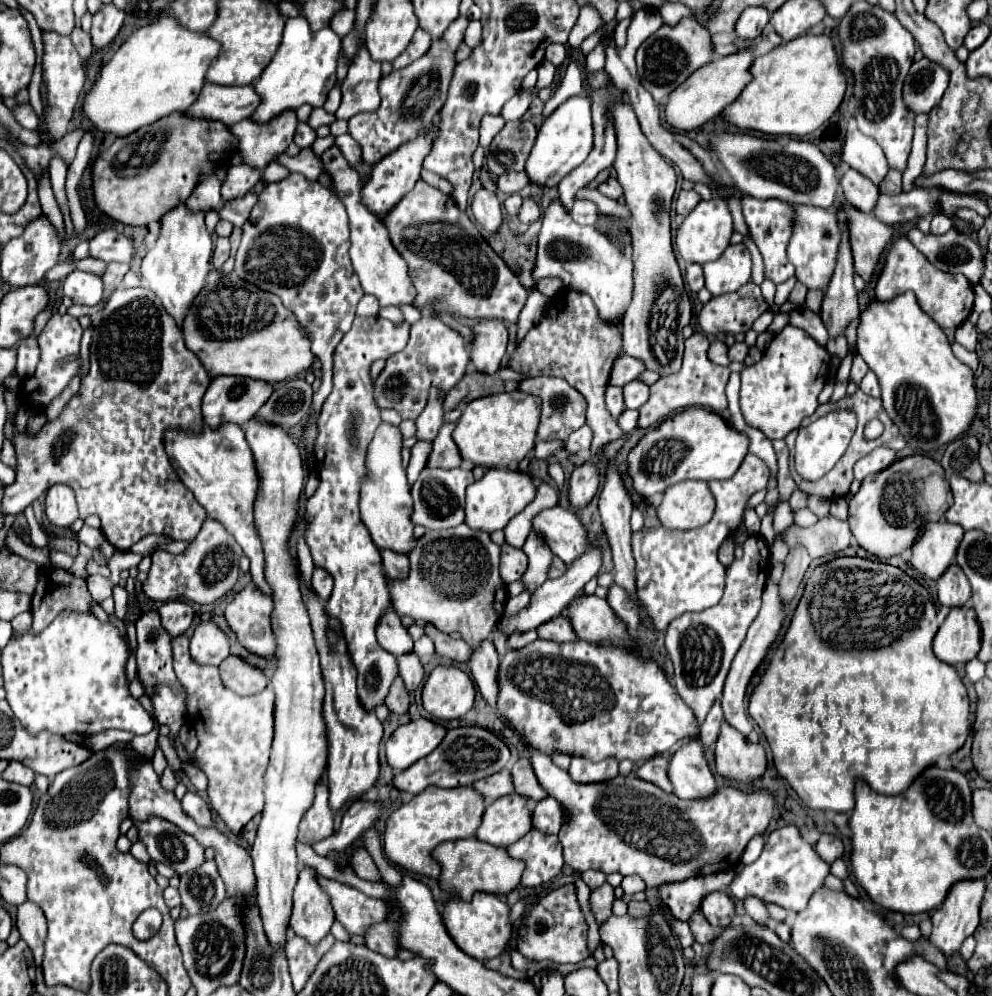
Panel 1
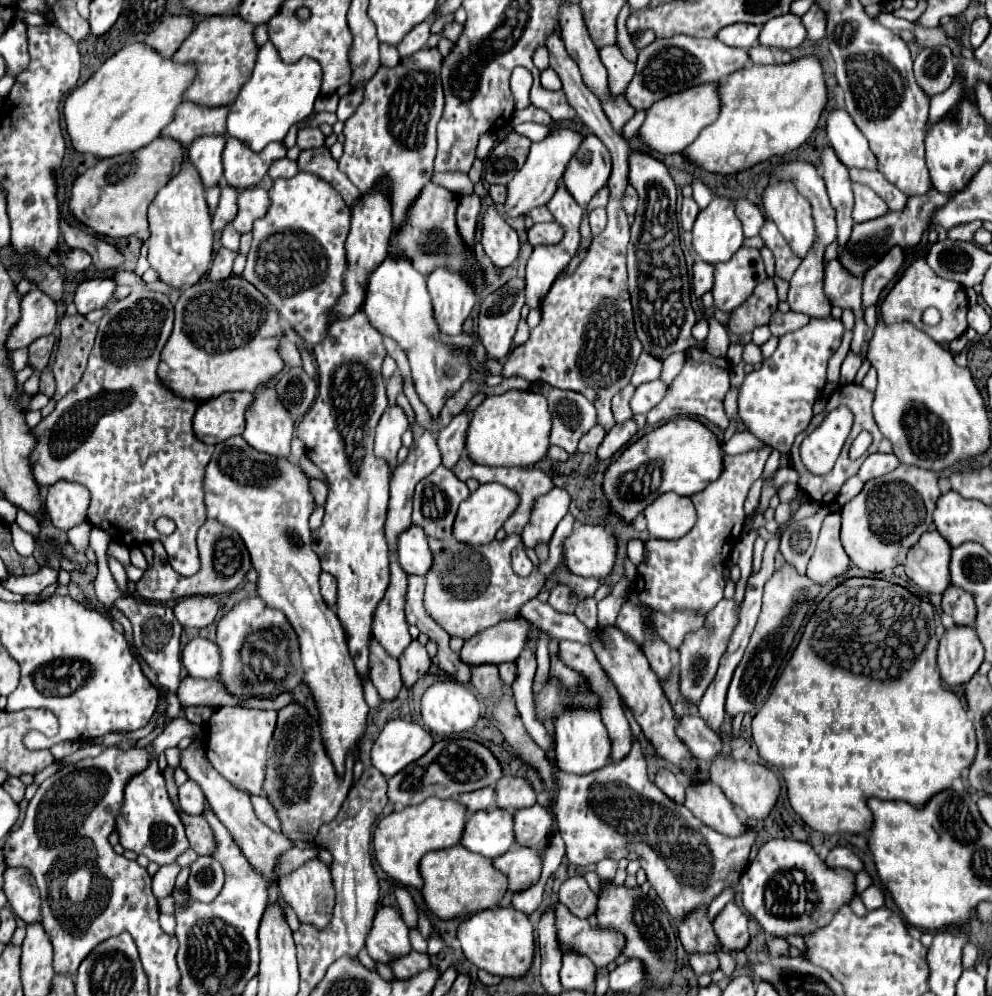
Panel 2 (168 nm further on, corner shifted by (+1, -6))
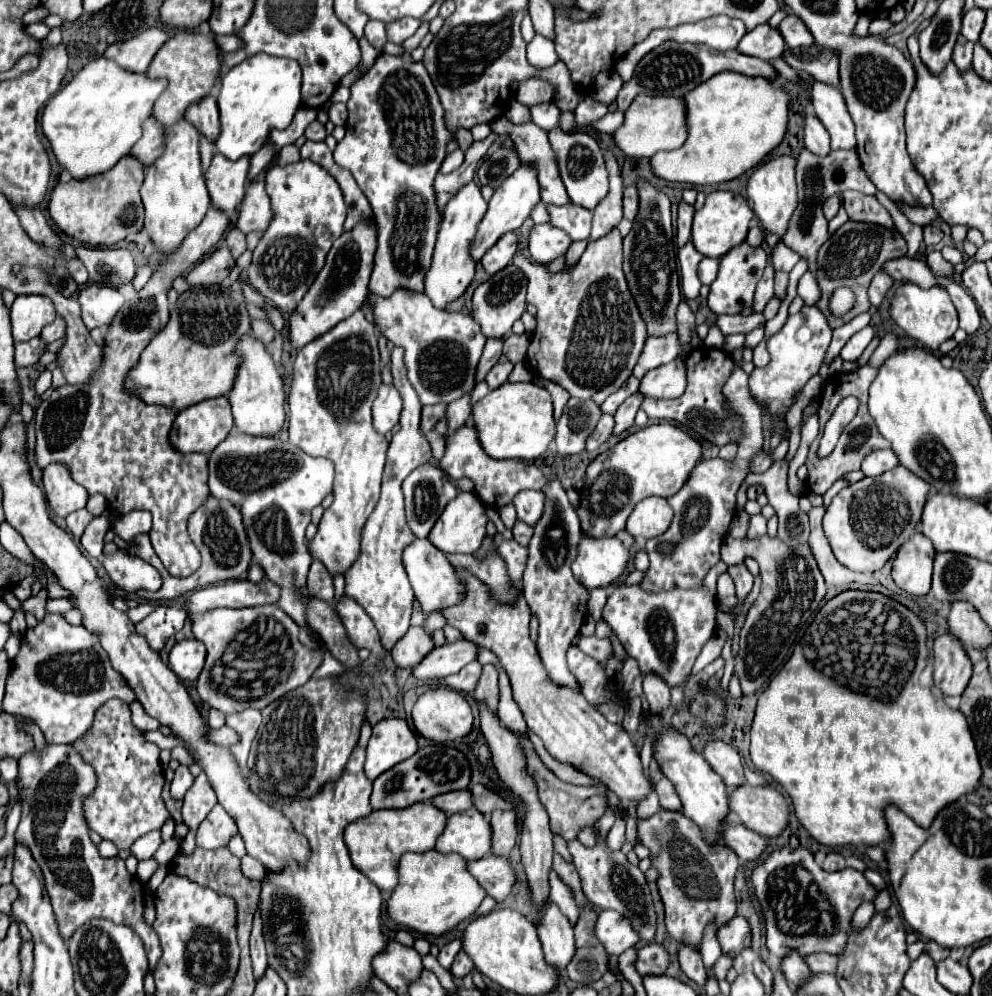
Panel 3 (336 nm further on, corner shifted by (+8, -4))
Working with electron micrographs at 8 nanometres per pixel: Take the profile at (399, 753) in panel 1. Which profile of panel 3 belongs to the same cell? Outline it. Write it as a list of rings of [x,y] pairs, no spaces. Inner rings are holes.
[[[385,718],[377,722],[367,744],[365,776],[375,780],[385,770],[411,758],[417,748],[417,738],[405,720]]]

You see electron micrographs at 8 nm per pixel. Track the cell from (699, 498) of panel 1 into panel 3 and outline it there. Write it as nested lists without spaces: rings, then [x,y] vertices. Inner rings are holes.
[[[645,498],[641,500],[627,520],[627,532],[631,536],[653,538],[663,534],[673,518],[673,510],[663,498]]]

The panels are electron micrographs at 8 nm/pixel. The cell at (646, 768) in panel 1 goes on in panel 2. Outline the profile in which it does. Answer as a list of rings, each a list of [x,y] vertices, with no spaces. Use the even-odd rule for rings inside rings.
[[[662,768],[656,772],[654,776],[654,784],[664,792],[668,794],[668,798],[672,798],[674,802],[684,802],[684,786],[680,784],[680,780],[676,778],[676,774],[668,768]]]

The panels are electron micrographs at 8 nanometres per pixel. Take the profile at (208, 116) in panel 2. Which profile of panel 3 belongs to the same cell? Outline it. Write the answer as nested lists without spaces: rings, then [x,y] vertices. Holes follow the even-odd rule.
[[[149,118],[143,126],[143,136],[141,140],[131,148],[129,156],[137,158],[143,166],[151,166],[163,150],[163,126],[159,122],[153,122],[153,118]]]

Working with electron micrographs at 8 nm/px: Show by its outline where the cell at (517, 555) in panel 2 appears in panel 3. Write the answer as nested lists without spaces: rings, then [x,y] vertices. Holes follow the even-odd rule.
[[[503,540],[499,544],[499,550],[501,550],[501,556],[505,558],[507,562],[507,570],[509,570],[509,576],[513,578],[513,582],[521,582],[523,578],[523,570],[525,570],[525,562],[527,562],[527,548],[521,546],[519,542],[515,540]]]

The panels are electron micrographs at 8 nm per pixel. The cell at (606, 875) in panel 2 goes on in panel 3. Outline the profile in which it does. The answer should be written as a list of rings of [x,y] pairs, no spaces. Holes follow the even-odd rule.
[[[617,820],[609,832],[609,848],[617,850],[625,842],[625,820]]]

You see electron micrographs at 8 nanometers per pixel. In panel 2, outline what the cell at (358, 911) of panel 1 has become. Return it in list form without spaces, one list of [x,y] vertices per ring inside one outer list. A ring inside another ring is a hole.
[[[380,906],[366,936],[366,950],[372,960],[388,964],[392,952],[408,952],[408,926],[392,906]]]

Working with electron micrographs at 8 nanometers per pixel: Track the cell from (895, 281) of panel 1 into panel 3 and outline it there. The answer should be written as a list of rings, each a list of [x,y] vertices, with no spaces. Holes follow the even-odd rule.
[[[901,284],[891,300],[891,308],[889,314],[893,318],[893,322],[911,338],[915,338],[917,342],[921,342],[927,350],[937,352],[939,346],[953,338],[955,330],[959,328],[959,320],[957,320],[957,310],[949,298],[949,294],[943,288],[929,288],[923,290],[915,284]]]

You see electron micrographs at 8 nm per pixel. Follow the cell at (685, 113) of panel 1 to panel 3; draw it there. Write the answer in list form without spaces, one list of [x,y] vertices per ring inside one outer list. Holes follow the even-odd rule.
[[[637,96],[625,110],[625,122],[613,132],[613,140],[625,156],[651,158],[659,150],[679,148],[685,138],[685,102],[673,96]]]

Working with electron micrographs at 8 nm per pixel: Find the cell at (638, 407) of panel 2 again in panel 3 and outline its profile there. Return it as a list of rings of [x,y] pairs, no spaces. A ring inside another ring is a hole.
[[[673,360],[665,366],[649,370],[641,378],[641,392],[645,396],[653,398],[677,398],[683,394],[687,386],[687,376],[685,376],[685,362],[683,360]]]

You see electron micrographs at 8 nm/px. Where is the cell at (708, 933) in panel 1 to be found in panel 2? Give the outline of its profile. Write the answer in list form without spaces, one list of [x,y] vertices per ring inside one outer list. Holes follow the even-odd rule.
[[[718,950],[718,952],[714,952],[714,954],[716,954],[718,962],[720,962],[720,970],[730,978],[730,976],[732,976],[732,972],[734,972],[734,968],[736,968],[736,962],[732,960],[732,956],[730,956],[728,952]]]

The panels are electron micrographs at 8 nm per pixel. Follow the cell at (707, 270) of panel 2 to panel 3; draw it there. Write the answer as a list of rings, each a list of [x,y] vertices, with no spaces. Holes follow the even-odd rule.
[[[703,258],[701,264],[699,264],[699,280],[709,286],[715,280],[717,270],[719,270],[719,260],[717,258]]]

